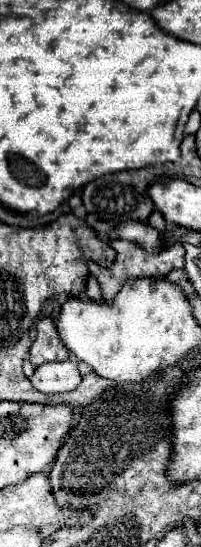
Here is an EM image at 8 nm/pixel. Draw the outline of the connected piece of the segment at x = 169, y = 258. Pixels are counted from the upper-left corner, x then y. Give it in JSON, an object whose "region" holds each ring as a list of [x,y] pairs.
{"region":[[[120,239],[112,241],[112,247],[116,249],[116,261],[112,263],[112,267],[100,267],[96,263],[88,263],[88,269],[98,279],[100,289],[102,289],[102,297],[106,301],[112,301],[112,297],[118,293],[116,287],[120,287],[126,279],[132,279],[132,277],[166,277],[172,269],[184,267],[182,243],[166,245],[158,253],[152,253],[152,255],[148,255],[148,251],[144,251],[144,247],[136,247],[136,243],[128,243],[128,241],[120,241]]]}

